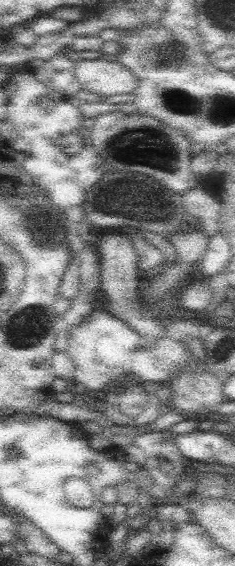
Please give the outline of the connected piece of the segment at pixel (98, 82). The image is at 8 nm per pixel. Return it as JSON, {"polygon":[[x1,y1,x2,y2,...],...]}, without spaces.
{"polygon":[[102,56,96,60,76,60,74,72,82,90,88,90,102,98,112,94,128,94,136,90,138,78,116,60,110,62]]}

